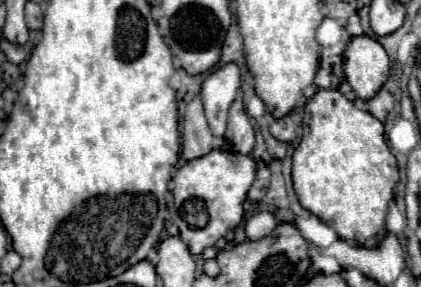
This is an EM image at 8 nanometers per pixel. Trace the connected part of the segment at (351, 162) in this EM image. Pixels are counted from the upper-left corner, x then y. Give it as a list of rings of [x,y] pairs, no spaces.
[[[317,89],[313,99],[305,105],[303,127],[299,147],[293,153],[293,185],[299,203],[329,225],[339,239],[365,245],[367,239],[385,229],[389,201],[395,197],[395,187],[399,181],[397,159],[385,143],[383,123],[367,111],[359,111],[343,93]]]

